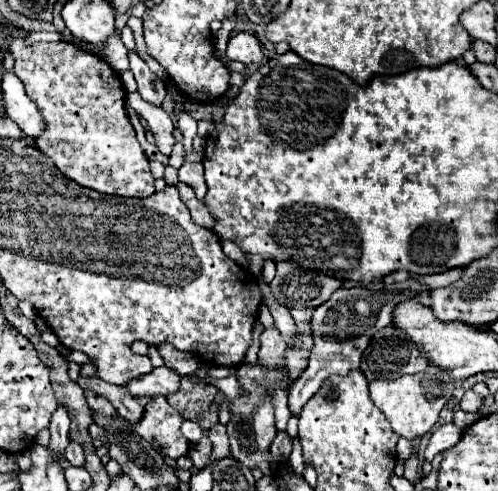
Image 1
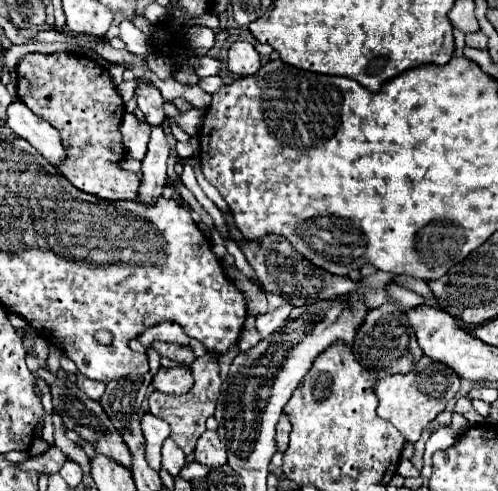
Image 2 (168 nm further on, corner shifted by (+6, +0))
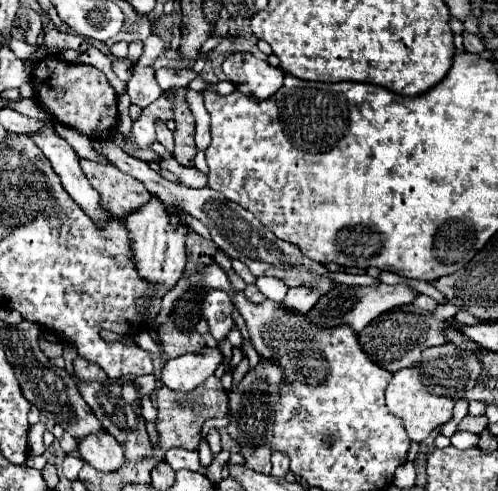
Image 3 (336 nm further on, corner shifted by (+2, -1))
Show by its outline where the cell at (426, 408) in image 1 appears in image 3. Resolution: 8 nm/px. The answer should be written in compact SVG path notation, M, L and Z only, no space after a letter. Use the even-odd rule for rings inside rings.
M444 343L442 347L430 347L424 351L428 357L422 367L400 369L386 387L386 405L392 415L404 421L404 429L410 441L424 441L432 429L448 423L452 419L452 407L456 399L464 397L464 391L476 385L482 373L480 359L472 353L460 351L456 345Z

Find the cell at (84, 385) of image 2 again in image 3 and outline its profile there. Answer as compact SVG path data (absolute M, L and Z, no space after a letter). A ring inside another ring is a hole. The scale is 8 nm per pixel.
M76 357L74 359L74 371L78 377L82 377L82 381L106 381L106 373L100 369L100 365L86 361L84 357Z

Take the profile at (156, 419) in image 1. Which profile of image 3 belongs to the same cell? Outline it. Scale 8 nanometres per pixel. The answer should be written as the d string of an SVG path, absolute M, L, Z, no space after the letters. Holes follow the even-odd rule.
M170 449L166 453L166 461L170 463L170 467L174 471L178 469L190 469L190 471L198 471L200 463L198 463L198 451L186 451L186 449Z

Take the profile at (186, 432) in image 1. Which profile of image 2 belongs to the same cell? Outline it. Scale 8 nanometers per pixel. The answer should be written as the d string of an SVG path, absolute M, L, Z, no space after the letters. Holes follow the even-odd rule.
M146 412L146 416L142 418L142 432L146 438L146 462L150 464L150 468L160 472L162 470L160 448L162 448L162 442L170 436L170 426L164 420Z

